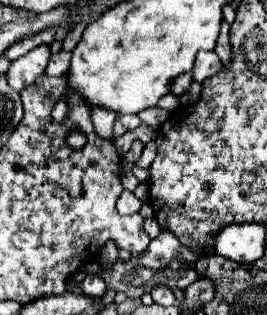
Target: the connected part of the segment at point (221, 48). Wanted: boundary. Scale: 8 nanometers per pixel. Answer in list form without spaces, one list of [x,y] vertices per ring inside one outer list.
[[[222,20],[222,28],[220,28],[220,36],[218,36],[218,42],[216,42],[216,48],[214,52],[220,56],[220,60],[224,60],[224,66],[228,68],[230,64],[230,38],[228,38],[228,30],[230,30],[230,24],[226,20]]]

